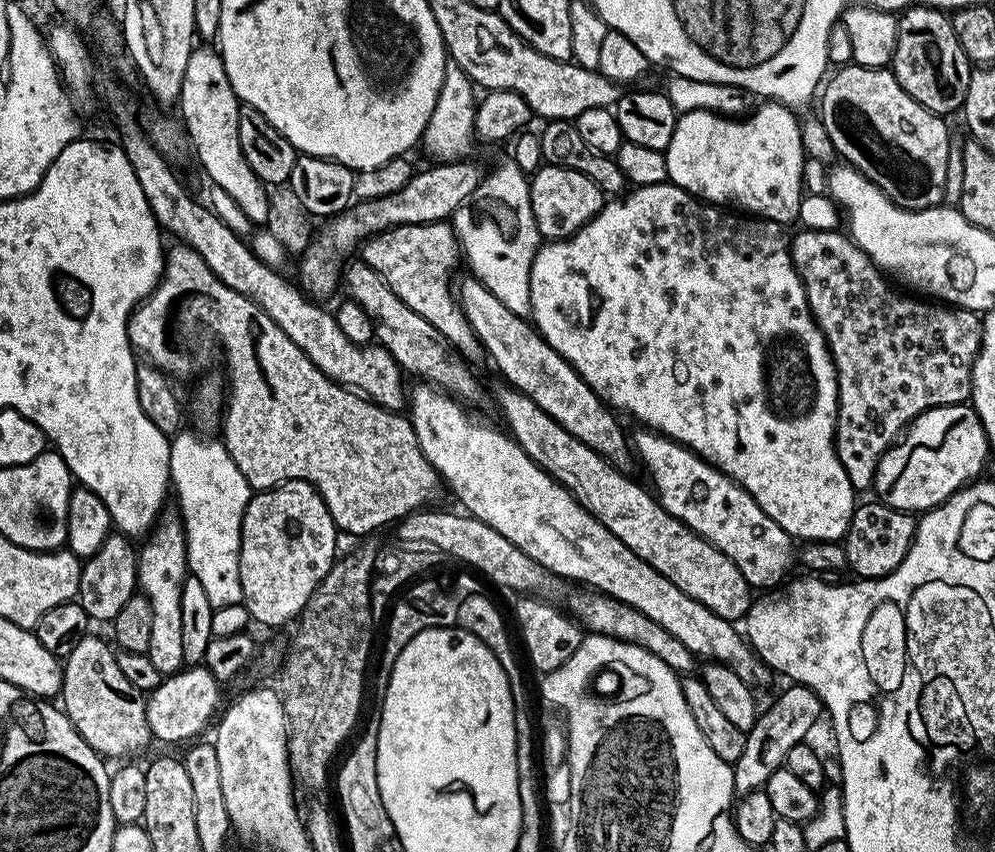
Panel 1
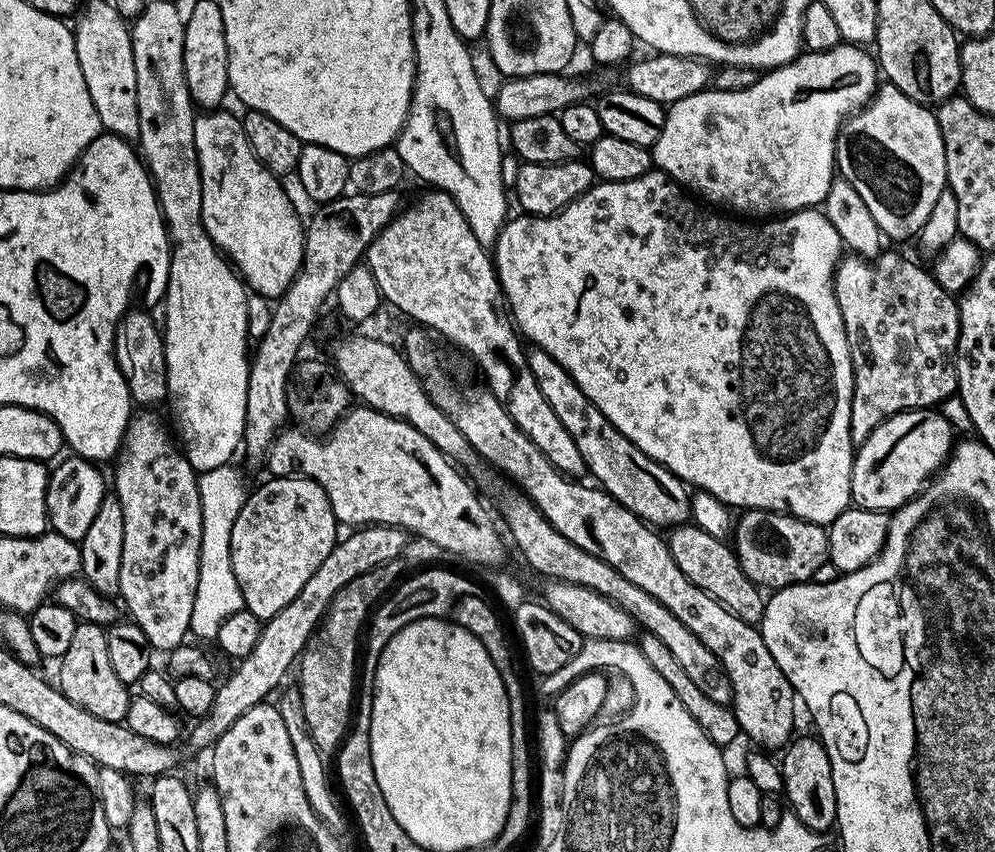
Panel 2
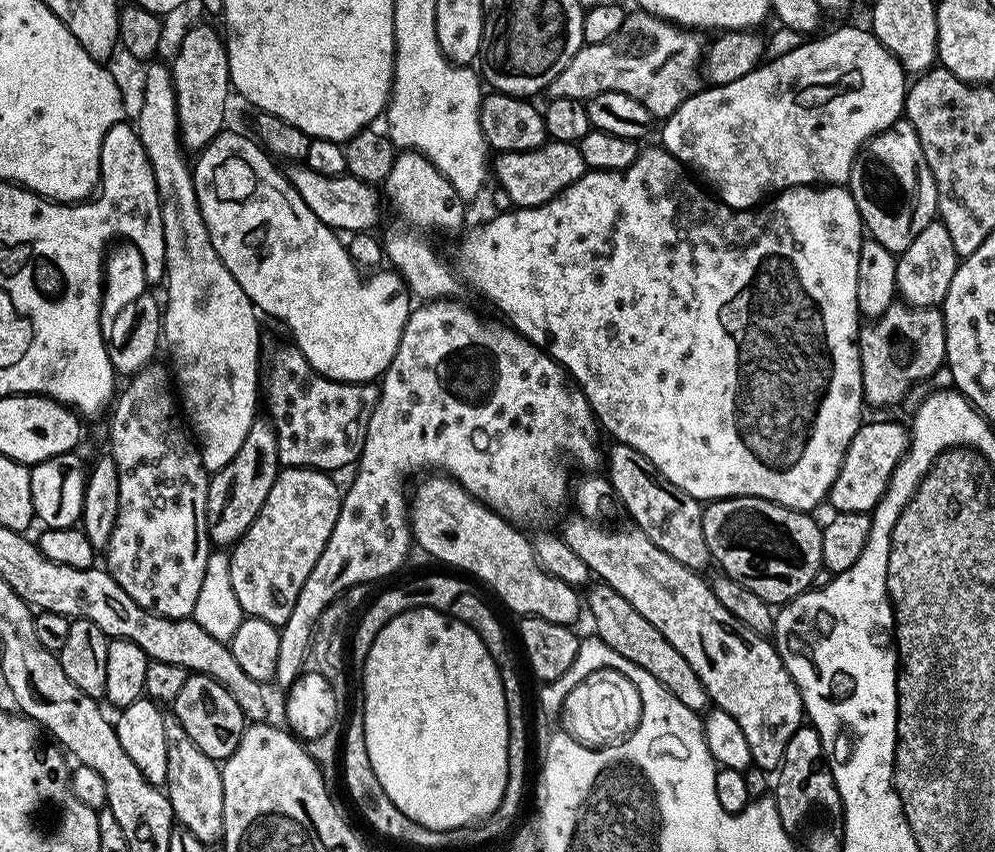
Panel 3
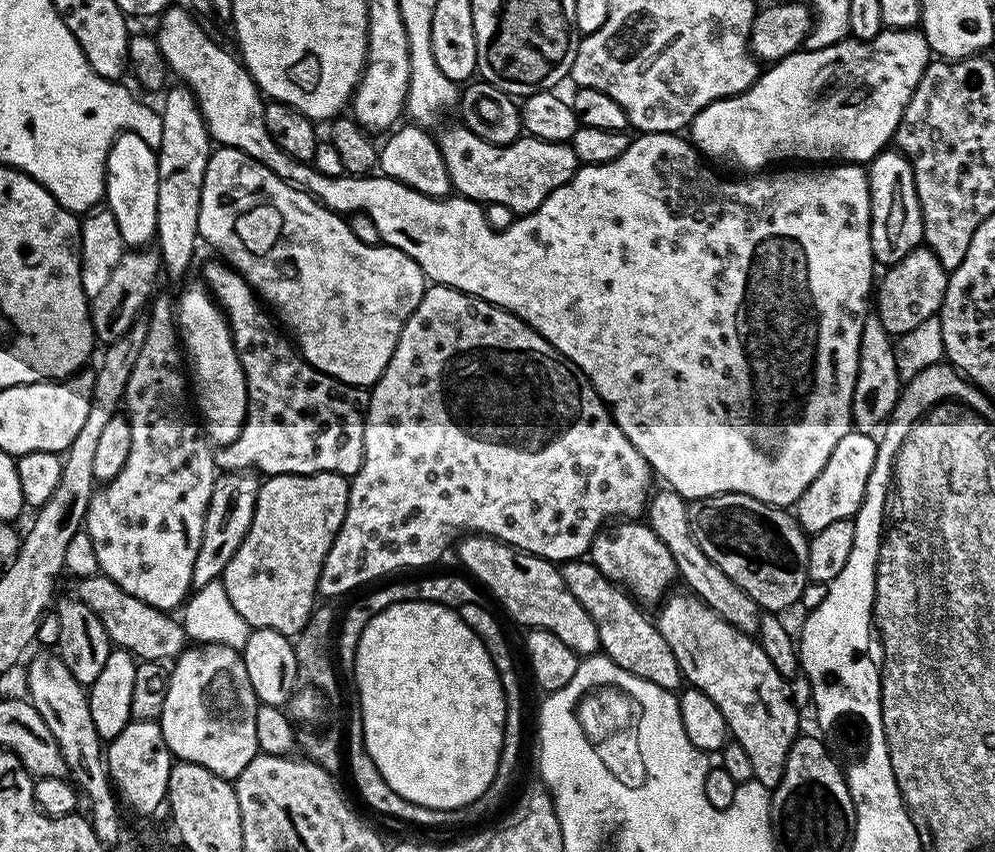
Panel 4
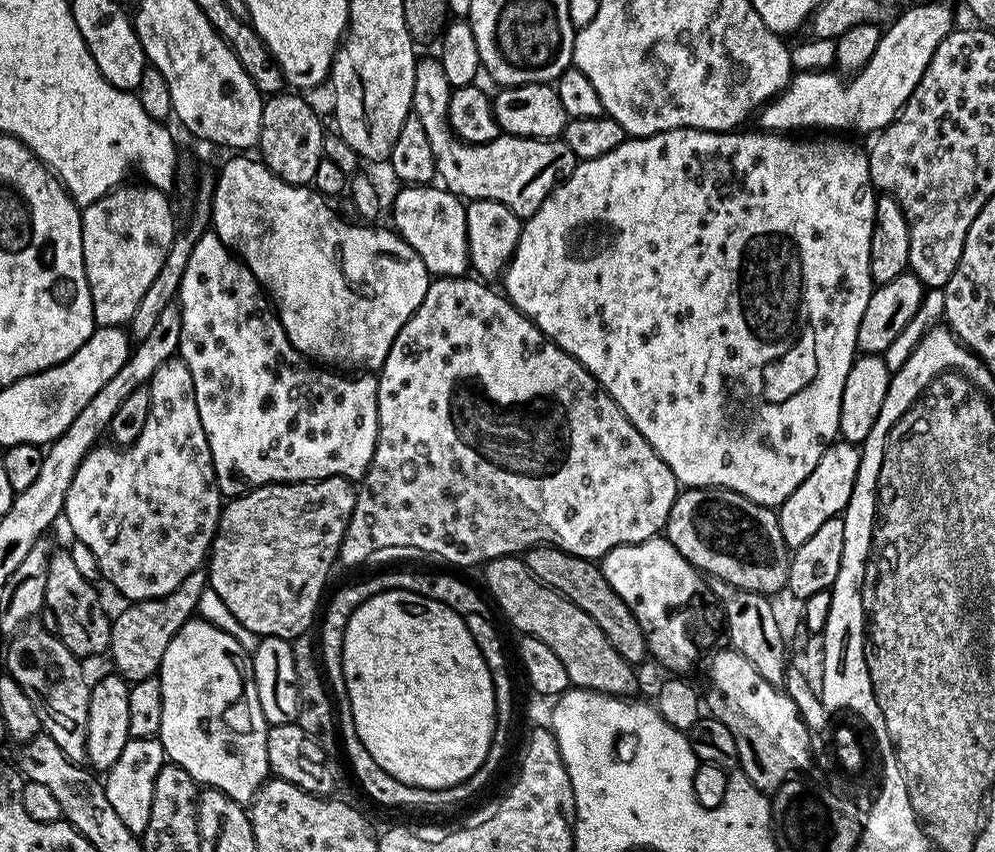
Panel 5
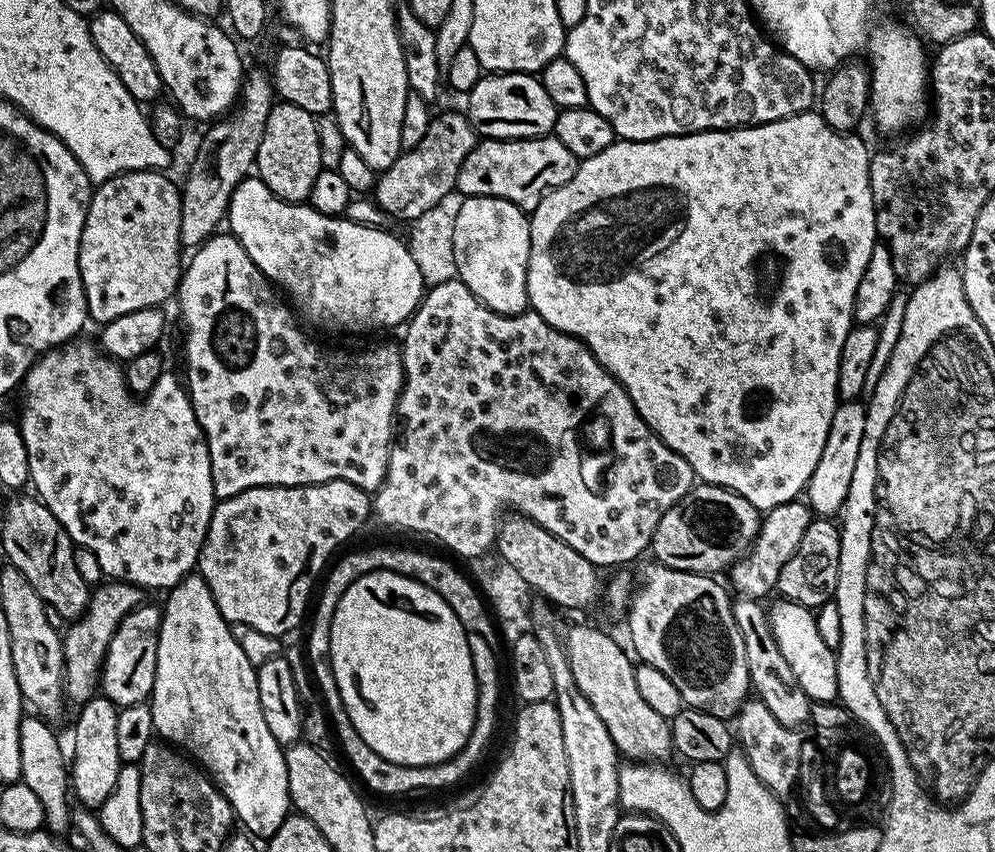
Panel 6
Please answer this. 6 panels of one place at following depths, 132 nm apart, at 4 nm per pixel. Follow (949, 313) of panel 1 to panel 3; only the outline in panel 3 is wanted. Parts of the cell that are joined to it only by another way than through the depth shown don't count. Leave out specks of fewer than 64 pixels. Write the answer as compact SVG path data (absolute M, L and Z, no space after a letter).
M897 302L877 317L876 328L863 325L858 343L864 404L884 408L896 404L915 384L932 380L939 368L945 367L945 322L941 309L913 308Z

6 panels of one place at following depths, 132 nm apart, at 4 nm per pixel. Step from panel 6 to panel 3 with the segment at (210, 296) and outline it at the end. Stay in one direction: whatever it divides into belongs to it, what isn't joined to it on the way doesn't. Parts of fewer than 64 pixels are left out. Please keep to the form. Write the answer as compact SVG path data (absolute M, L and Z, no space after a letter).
M285 342L281 348L267 353L266 363L262 368L262 392L268 395L267 419L272 421L278 442L278 458L284 468L319 468L321 472L336 474L339 468L355 465L364 449L366 430L370 414L380 396L380 389L375 383L347 384L341 380L331 380L320 372L315 372L306 362L304 355L296 345Z

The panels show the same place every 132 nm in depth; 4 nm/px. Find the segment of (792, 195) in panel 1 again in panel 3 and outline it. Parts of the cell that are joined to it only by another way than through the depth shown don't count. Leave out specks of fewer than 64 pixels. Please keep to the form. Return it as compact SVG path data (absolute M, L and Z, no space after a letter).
M867 27L836 28L833 32L826 33L821 40L814 39L816 38L805 39L803 41L805 44L800 44L797 48L782 53L777 60L770 61L771 59L769 59L767 62L761 63L760 67L750 74L742 74L742 78L738 78L734 82L708 86L696 91L693 96L687 96L682 102L682 106L678 106L678 110L674 110L674 114L670 114L663 121L664 129L660 132L659 143L674 158L678 158L685 168L695 173L711 189L716 199L721 200L726 206L751 210L761 202L767 201L770 194L783 192L786 188L847 185L852 173L852 164L856 161L856 156L866 141L871 140L880 132L888 131L891 124L904 116L904 97L910 87L909 81L904 81L906 79L905 70L899 60L895 60L884 49L878 42L878 38L872 35Z

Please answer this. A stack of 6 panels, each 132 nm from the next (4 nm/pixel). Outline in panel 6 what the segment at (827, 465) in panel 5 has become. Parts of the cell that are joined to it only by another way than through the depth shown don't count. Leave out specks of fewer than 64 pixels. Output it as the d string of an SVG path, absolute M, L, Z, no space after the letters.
M793 502L767 509L766 515L760 521L760 529L752 547L730 569L731 591L745 600L759 601L763 601L764 596L770 595L771 592L775 593L782 566L786 566L786 562L790 562L790 554L798 550L798 542L802 542L802 534L806 534L806 526L813 519L813 513L804 502Z

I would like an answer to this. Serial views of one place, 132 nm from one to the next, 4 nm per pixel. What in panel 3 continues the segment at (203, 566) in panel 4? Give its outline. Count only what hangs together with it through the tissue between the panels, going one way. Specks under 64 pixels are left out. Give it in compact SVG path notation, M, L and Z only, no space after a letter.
M267 418L253 420L238 454L234 454L234 458L230 458L222 470L211 473L208 482L206 526L208 539L213 545L232 546L242 539L254 518L258 518L258 510L262 510L262 502L266 502L266 494L270 494L270 486L274 486L281 470L272 421Z

